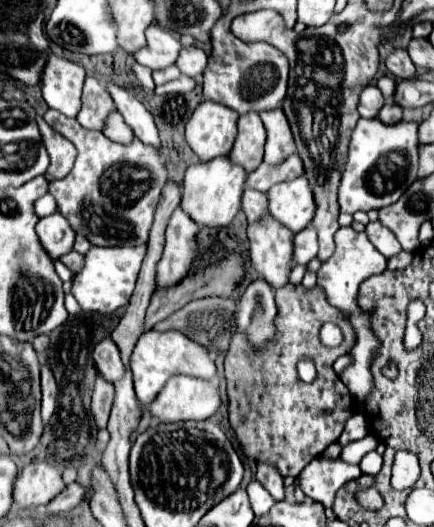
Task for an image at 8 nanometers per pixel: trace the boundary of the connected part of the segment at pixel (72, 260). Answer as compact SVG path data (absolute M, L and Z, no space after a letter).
M71 250L69 254L65 254L65 256L61 256L59 258L71 272L79 272L81 268L83 268L83 256L79 254L79 252L75 252L75 250Z

